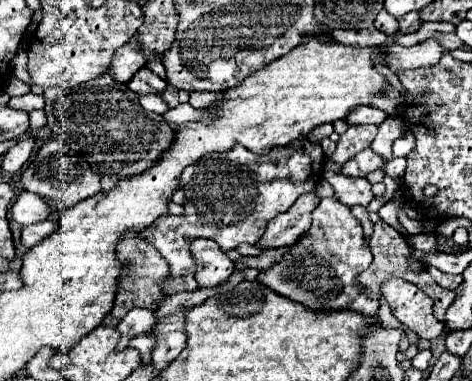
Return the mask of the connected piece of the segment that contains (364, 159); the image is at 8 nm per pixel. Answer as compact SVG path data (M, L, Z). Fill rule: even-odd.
M368 147L368 149L360 151L356 157L350 159L350 161L342 167L342 173L344 173L344 175L352 175L352 177L366 177L370 171L380 169L382 165L384 165L384 159Z

